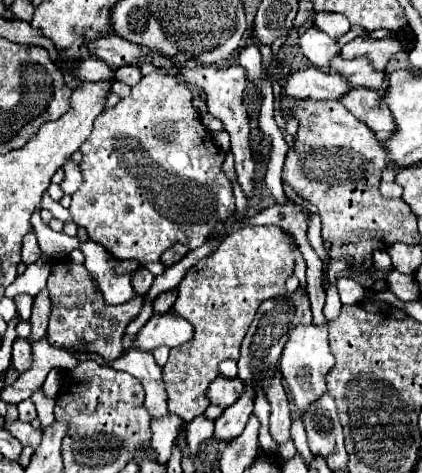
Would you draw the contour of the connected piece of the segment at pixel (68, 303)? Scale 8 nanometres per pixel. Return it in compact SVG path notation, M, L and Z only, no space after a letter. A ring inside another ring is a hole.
M54 260L50 264L48 292L52 300L52 312L48 320L46 338L52 346L72 350L72 352L96 352L104 360L116 360L122 356L122 336L130 320L134 320L142 308L142 298L136 296L126 304L108 306L102 294L94 288L92 278L84 264L72 260Z

